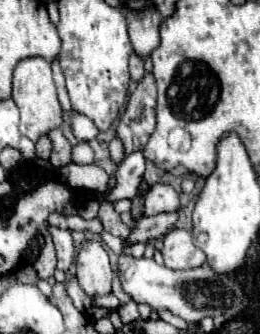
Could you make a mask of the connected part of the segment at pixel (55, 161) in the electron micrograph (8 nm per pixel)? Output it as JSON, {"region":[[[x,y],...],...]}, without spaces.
{"region":[[[51,130],[49,132],[49,138],[51,138],[51,142],[53,142],[53,152],[51,152],[51,158],[49,158],[49,162],[51,162],[51,166],[53,168],[63,168],[63,166],[67,166],[69,162],[71,162],[71,144],[65,140],[65,136],[61,134],[61,132],[57,132],[57,130]]]}

